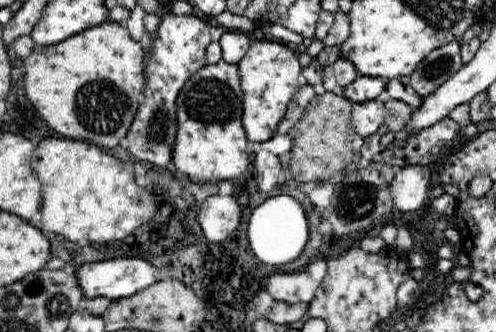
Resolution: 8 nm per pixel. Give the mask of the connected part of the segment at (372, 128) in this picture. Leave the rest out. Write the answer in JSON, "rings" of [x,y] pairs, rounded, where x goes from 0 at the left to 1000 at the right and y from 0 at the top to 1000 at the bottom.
{"rings":[[[764,286],[750,304],[712,310],[708,373],[722,407],[728,413],[746,410],[770,380],[778,343],[776,301],[774,289]]]}

